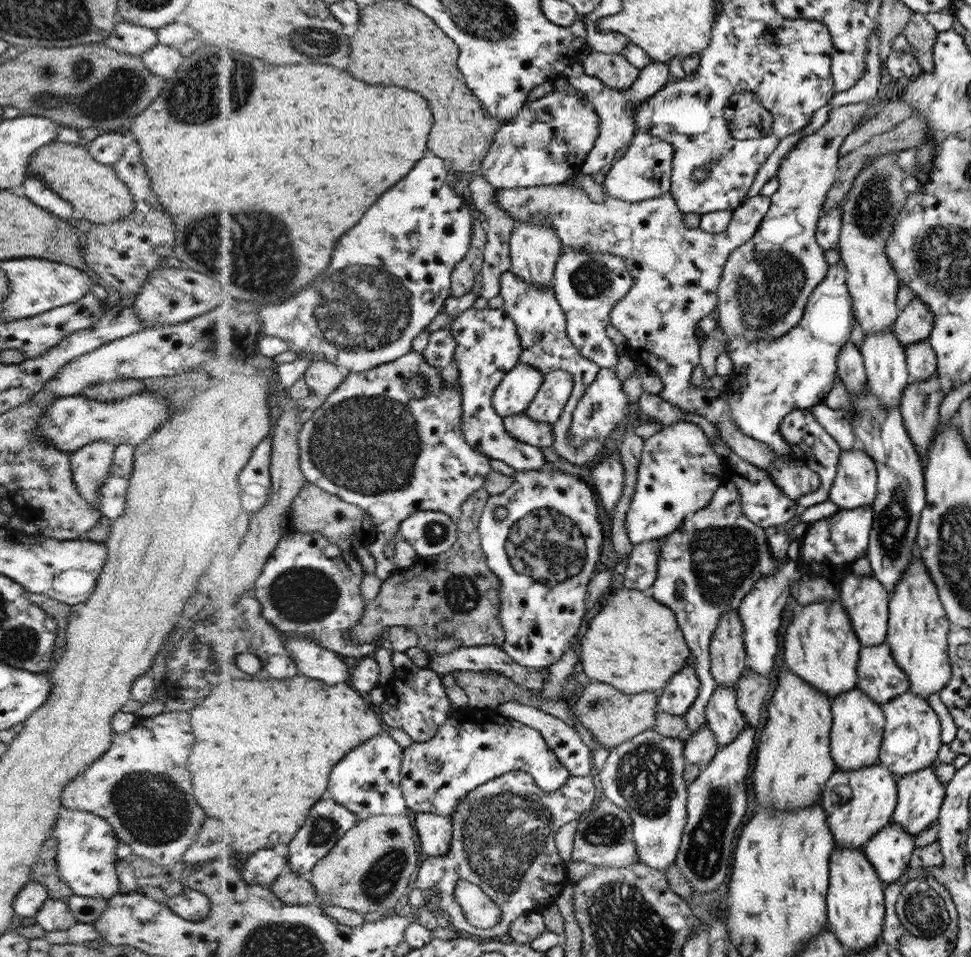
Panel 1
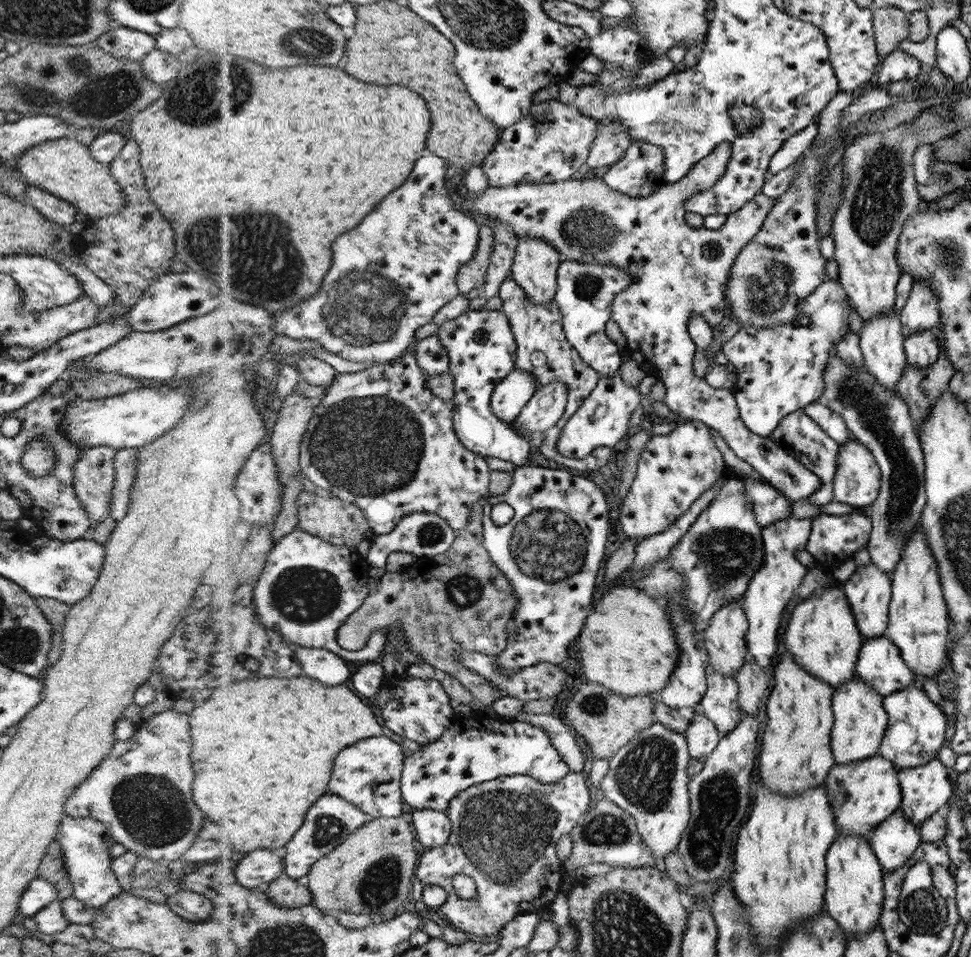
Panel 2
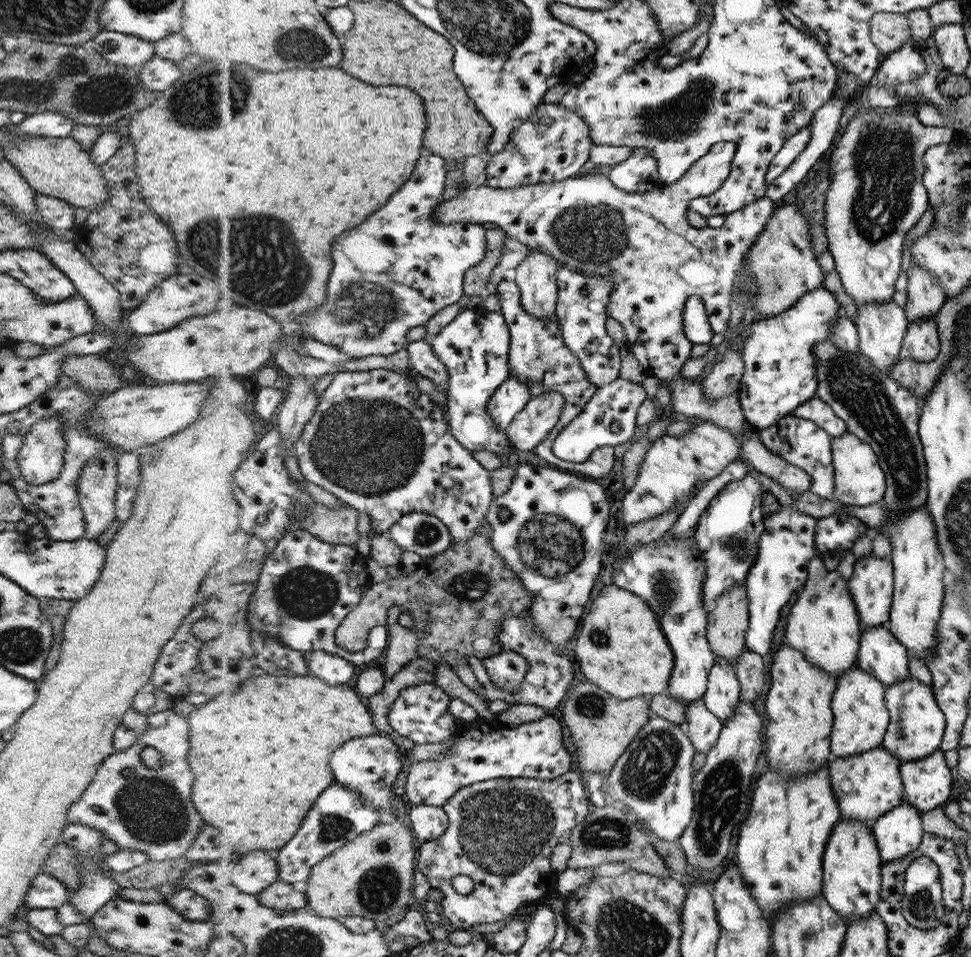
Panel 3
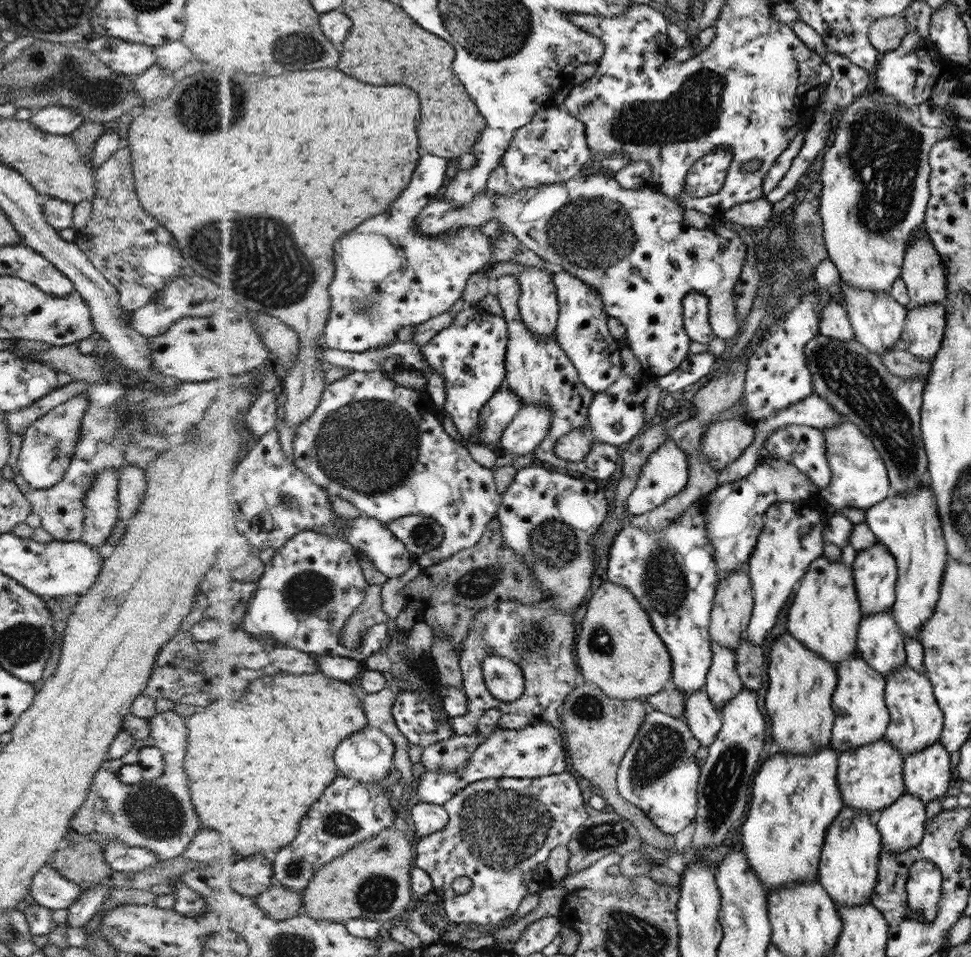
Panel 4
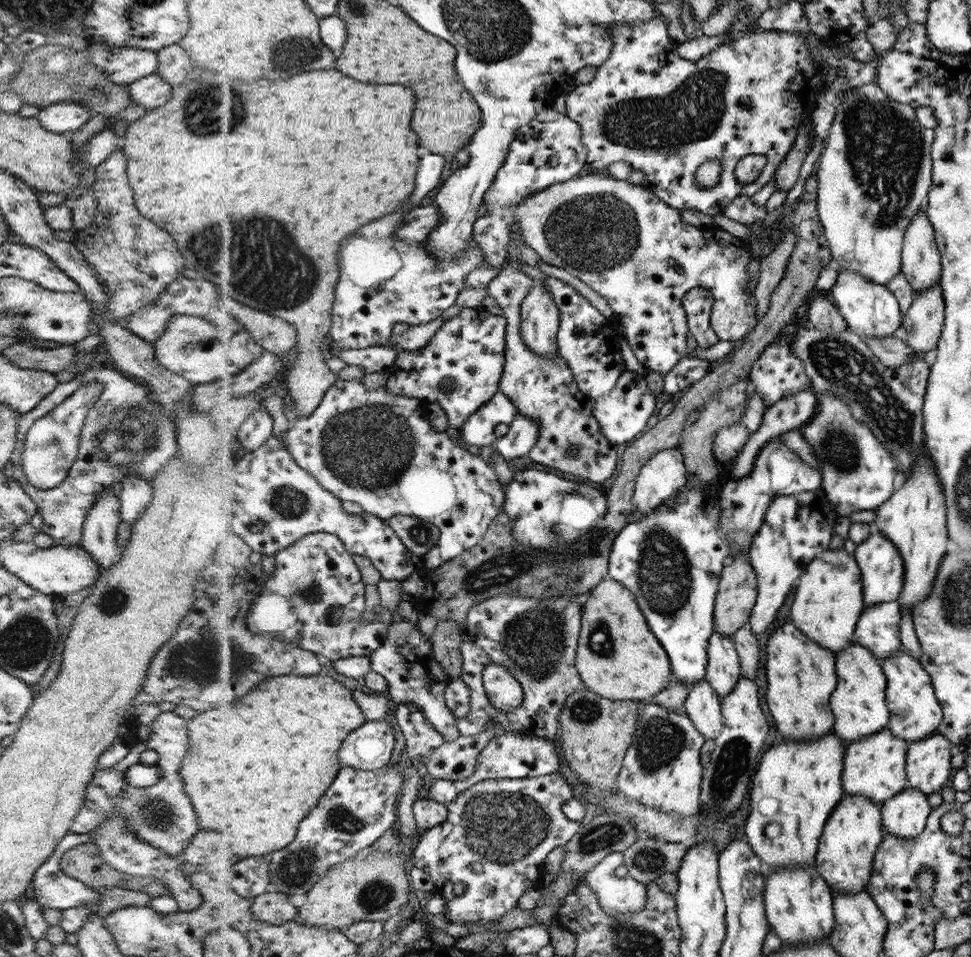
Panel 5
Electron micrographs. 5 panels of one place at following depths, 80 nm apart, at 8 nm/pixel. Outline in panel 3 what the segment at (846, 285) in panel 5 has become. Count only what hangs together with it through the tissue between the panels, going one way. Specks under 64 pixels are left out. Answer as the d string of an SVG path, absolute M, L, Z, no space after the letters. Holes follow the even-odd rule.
M894 301L866 303L857 306L855 324L859 333L859 351L868 355L875 367L889 375L892 365L896 364L904 353L903 336L910 326L905 308Z

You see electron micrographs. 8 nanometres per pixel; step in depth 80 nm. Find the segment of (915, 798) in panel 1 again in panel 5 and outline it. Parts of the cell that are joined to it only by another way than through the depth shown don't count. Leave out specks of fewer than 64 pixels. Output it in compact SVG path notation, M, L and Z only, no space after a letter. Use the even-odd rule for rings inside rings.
M939 731L911 744L907 755L908 786L919 788L927 796L931 792L941 792L950 778L950 758L952 746Z

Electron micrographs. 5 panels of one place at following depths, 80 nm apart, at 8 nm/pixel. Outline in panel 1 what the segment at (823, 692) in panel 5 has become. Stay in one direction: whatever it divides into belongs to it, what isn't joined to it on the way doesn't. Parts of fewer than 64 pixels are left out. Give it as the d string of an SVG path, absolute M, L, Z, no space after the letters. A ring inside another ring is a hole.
M784 665L768 704L767 721L756 750L756 767L751 772L758 806L786 812L822 802L827 780L838 770L830 756L833 718L828 695Z

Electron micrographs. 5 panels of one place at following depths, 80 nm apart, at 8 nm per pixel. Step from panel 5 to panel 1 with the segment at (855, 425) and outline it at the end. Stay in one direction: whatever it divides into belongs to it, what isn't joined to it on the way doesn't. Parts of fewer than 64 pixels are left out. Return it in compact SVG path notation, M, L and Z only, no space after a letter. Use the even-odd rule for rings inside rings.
M860 446L842 450L830 501L840 509L859 509L874 503L877 494L878 468L872 456Z

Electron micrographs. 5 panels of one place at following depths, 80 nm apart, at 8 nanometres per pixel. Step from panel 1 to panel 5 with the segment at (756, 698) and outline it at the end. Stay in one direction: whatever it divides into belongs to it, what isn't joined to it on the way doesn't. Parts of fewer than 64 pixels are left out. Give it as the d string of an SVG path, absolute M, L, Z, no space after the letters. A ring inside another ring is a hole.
M748 624L740 628L732 638L739 657L741 675L750 677L752 680L756 678L756 672L760 670L760 664L762 664L762 656L760 656L756 638L757 636L754 636Z

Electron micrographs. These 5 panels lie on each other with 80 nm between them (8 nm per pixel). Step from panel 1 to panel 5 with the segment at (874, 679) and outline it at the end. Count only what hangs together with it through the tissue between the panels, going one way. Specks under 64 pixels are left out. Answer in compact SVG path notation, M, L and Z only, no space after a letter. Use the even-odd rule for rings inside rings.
M898 601L872 604L860 616L854 640L870 650L882 666L902 652L902 622Z

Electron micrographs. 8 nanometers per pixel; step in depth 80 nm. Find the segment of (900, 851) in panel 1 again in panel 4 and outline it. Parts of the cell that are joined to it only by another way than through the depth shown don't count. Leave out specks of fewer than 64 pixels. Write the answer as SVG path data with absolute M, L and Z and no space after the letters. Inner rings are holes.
M906 793L890 807L883 808L876 823L886 850L907 851L920 844L926 834L926 805L917 796Z

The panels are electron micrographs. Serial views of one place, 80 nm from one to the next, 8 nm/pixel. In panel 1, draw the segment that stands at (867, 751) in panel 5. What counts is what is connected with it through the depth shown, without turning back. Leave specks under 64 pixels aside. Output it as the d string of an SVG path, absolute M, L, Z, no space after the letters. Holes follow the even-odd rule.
M880 762L855 771L836 770L827 780L821 798L836 847L860 849L882 827L892 822L899 802L898 781L893 772Z

